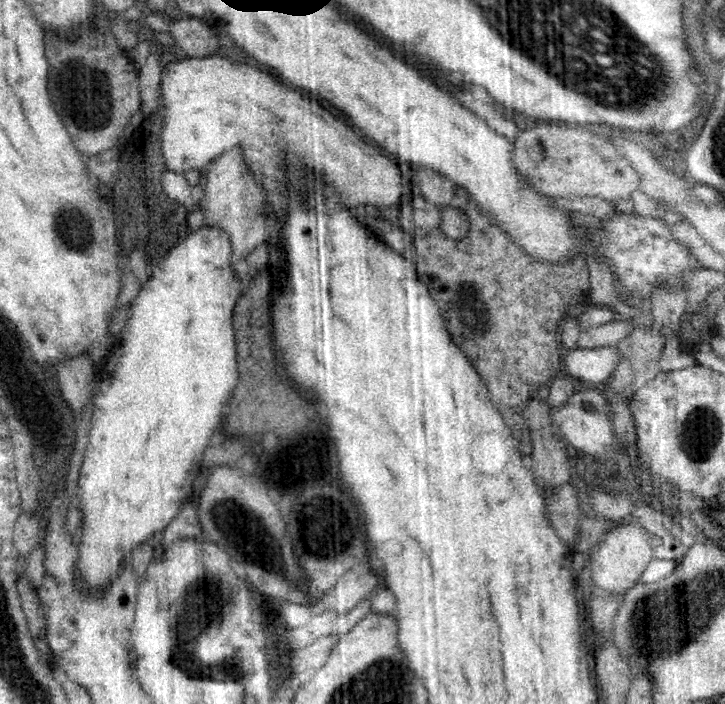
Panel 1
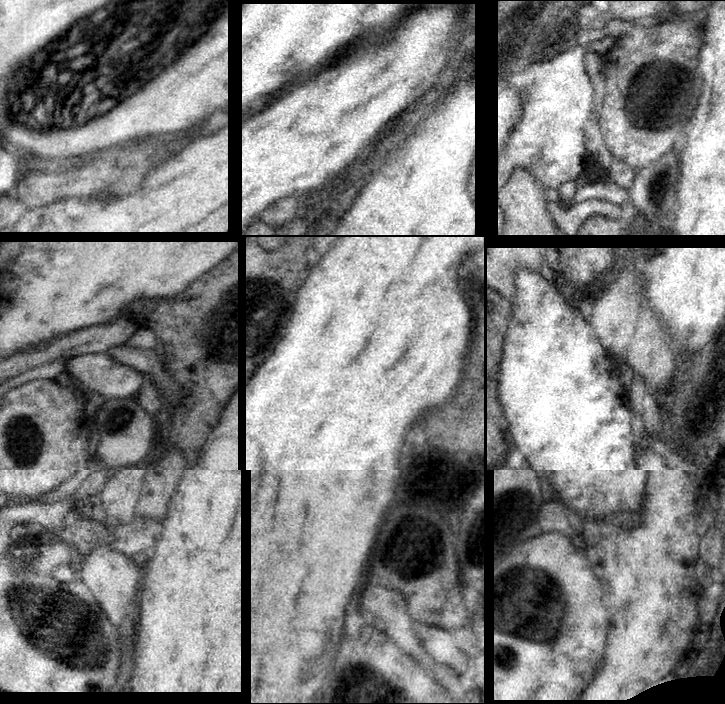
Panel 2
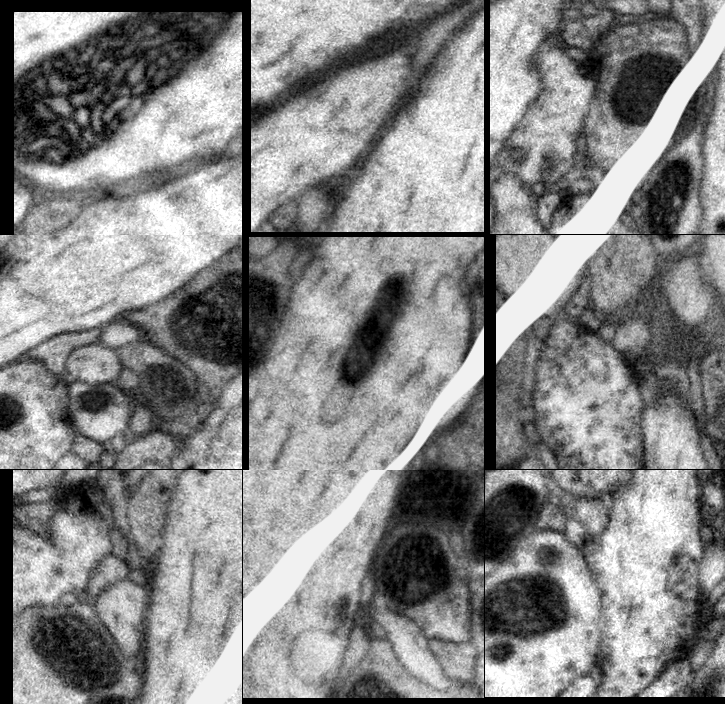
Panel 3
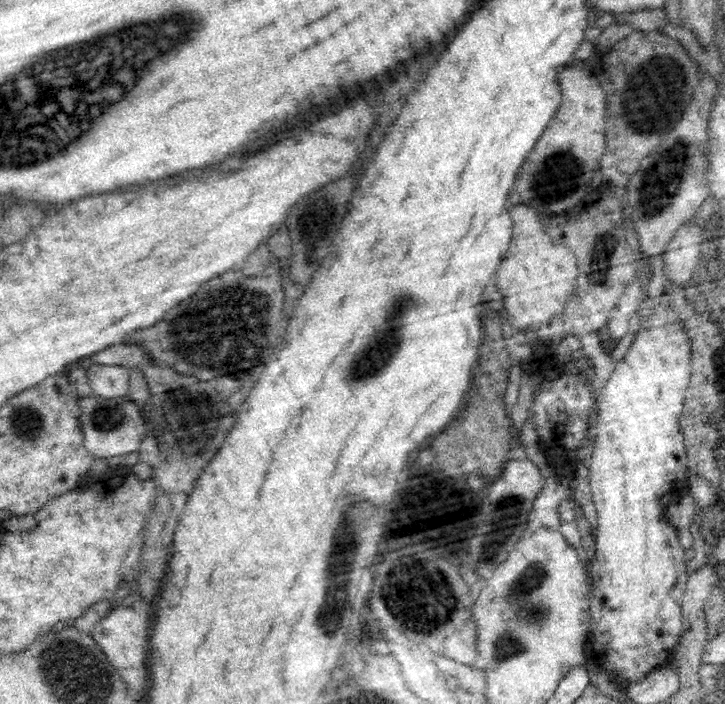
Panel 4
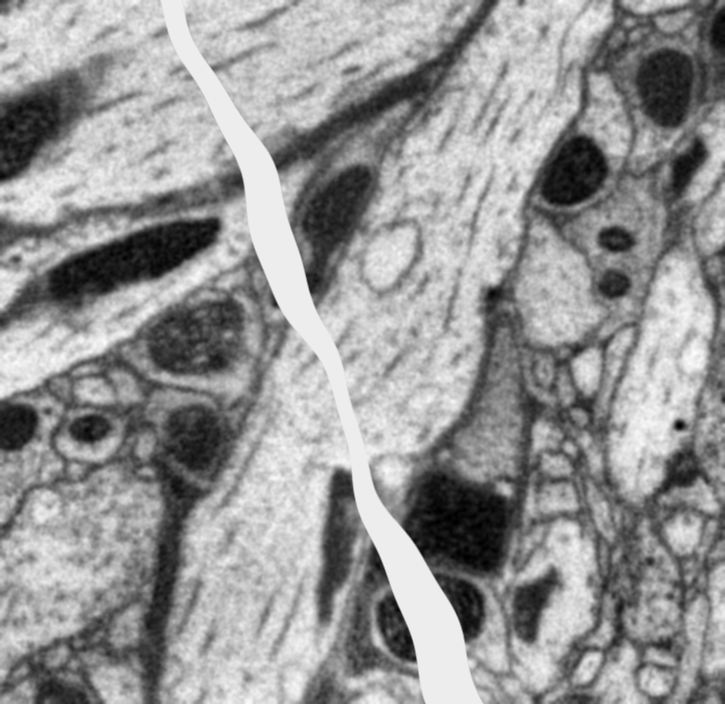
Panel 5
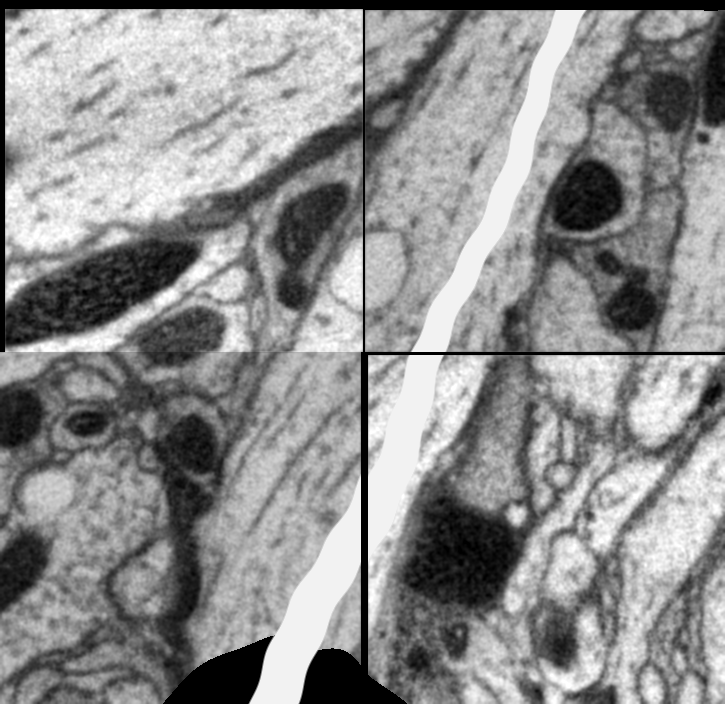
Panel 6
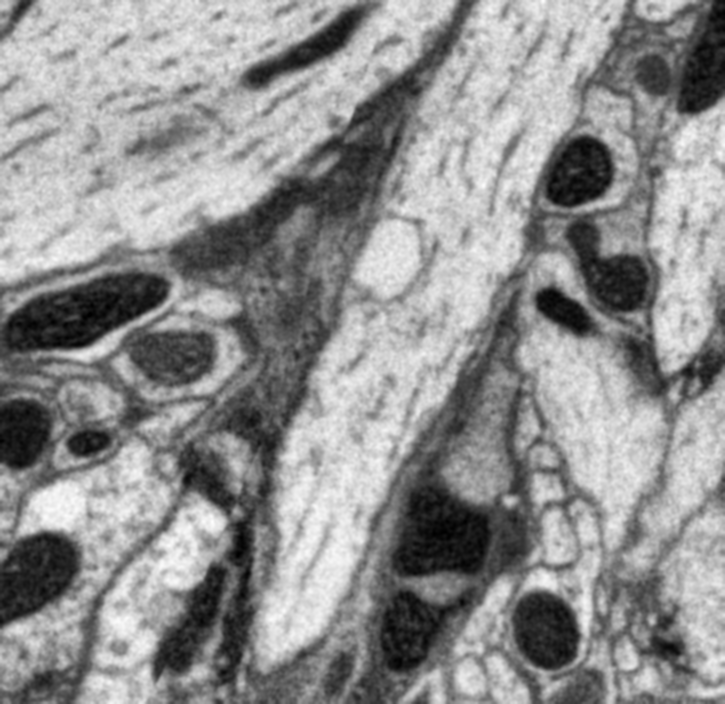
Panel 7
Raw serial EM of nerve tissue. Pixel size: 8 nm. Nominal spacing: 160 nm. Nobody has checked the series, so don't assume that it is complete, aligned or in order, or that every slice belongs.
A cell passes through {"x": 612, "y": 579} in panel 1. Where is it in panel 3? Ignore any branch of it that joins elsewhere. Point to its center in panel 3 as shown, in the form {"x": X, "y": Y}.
{"x": 123, "y": 609}

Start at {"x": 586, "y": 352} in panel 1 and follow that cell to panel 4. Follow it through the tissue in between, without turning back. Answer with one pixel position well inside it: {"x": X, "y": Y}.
{"x": 107, "y": 382}

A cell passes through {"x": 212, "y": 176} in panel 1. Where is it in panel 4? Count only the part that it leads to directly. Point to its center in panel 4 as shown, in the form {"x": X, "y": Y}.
{"x": 538, "y": 279}

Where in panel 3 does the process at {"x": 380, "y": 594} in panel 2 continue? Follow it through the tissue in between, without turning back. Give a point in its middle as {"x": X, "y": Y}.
{"x": 414, "y": 651}

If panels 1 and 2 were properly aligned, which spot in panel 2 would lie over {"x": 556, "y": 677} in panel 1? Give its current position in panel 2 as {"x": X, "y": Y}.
{"x": 167, "y": 665}

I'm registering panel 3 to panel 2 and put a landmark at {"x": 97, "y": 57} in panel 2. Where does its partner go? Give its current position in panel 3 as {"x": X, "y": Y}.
{"x": 116, "y": 66}

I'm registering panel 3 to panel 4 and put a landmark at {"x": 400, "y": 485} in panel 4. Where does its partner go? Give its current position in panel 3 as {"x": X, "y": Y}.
{"x": 404, "y": 481}

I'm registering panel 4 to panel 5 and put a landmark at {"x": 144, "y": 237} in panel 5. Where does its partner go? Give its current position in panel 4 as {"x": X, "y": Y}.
{"x": 156, "y": 231}

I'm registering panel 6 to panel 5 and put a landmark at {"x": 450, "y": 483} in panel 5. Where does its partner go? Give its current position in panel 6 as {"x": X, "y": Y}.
{"x": 454, "y": 499}

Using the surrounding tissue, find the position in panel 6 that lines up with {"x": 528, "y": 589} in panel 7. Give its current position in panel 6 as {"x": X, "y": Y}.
{"x": 542, "y": 607}

